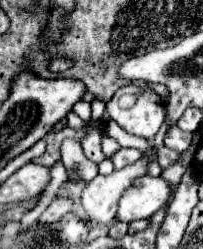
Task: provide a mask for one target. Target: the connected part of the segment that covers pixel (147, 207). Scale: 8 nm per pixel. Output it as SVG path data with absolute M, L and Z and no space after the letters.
M142 176L122 194L116 218L122 222L152 218L168 202L170 196L172 184L162 176Z

